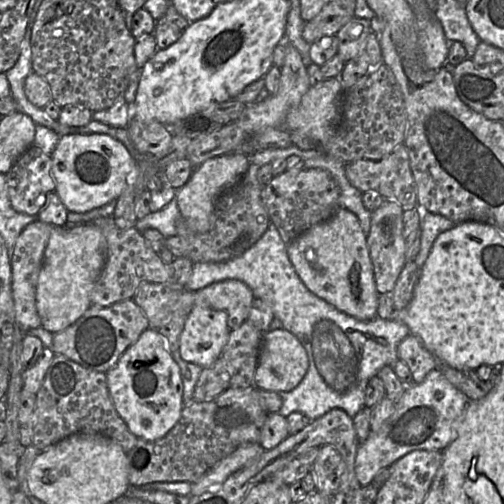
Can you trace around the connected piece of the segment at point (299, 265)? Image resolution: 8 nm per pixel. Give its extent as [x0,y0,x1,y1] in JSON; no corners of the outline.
[287,207,379,321]

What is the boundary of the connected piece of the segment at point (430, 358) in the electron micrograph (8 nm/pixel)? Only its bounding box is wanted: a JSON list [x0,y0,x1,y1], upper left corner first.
[397,333,438,384]

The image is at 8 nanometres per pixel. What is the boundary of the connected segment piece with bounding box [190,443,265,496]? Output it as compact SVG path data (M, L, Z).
M259 443L241 445L233 453L218 462L199 481L191 484L190 496L198 496L208 491L214 491L221 486L229 476L243 468L248 462L265 451Z

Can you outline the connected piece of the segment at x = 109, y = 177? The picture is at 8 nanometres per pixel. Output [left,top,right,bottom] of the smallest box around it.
[51,133,137,213]

